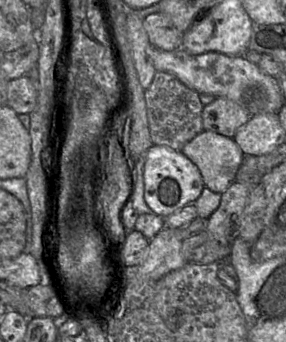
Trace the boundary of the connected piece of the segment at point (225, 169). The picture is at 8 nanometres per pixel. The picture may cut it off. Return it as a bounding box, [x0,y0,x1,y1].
[181,130,245,194]

